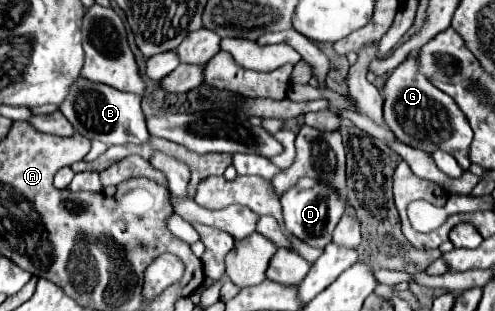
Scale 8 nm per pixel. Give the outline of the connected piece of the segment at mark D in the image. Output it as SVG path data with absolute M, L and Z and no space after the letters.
M307 176L301 178L291 190L287 190L281 196L281 206L283 206L287 230L293 236L301 238L303 242L307 242L309 246L315 246L315 248L325 248L331 242L333 230L345 212L345 202L335 188L331 188L329 184L325 184L321 180L307 178Z

